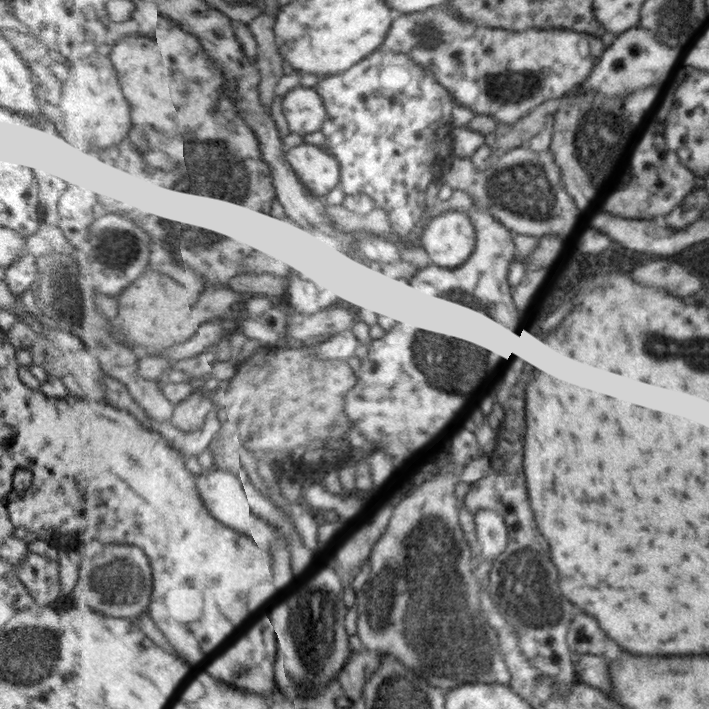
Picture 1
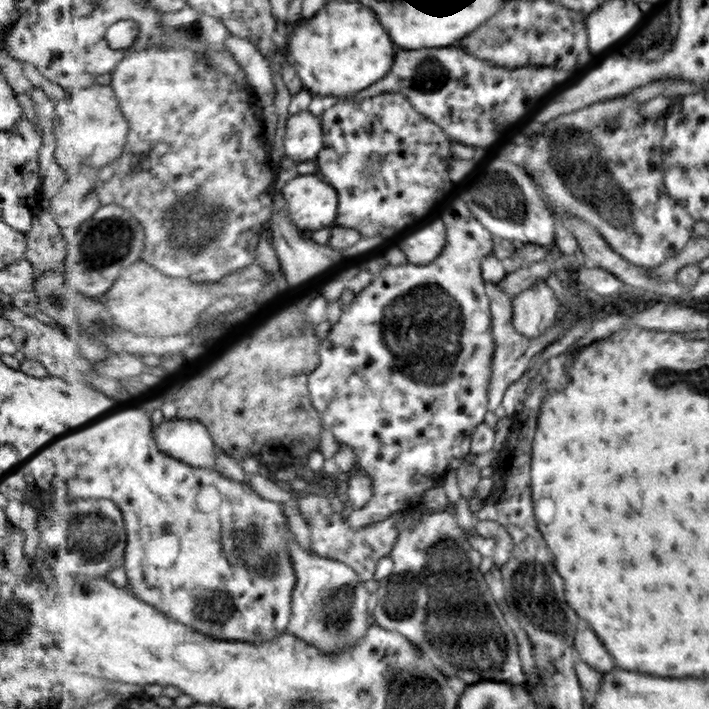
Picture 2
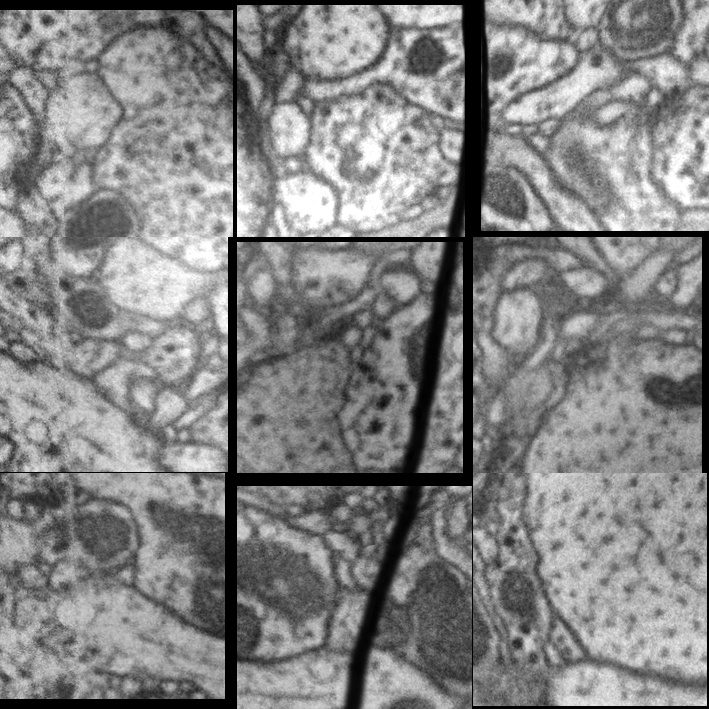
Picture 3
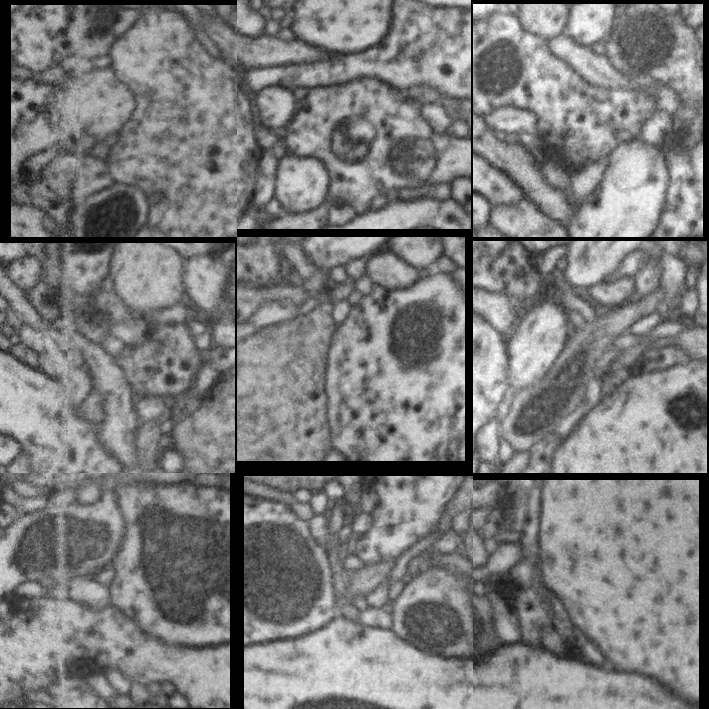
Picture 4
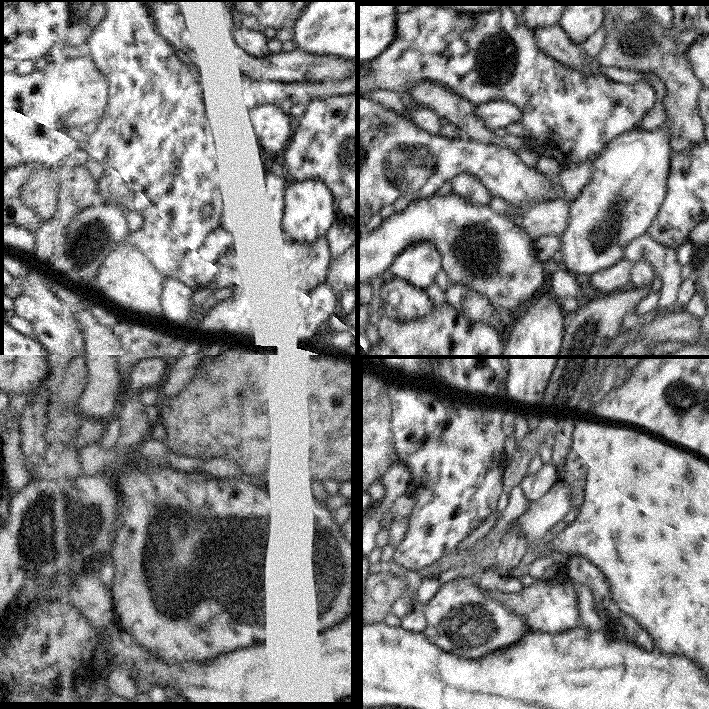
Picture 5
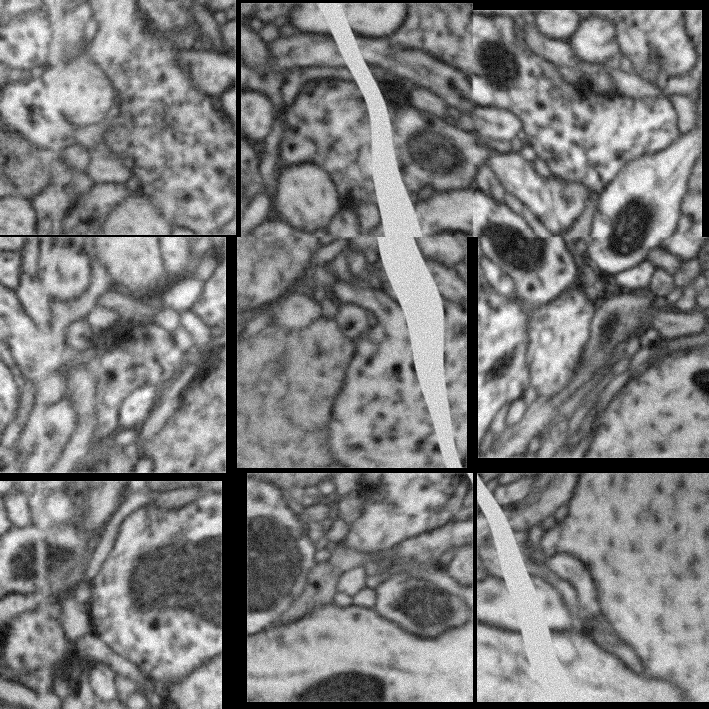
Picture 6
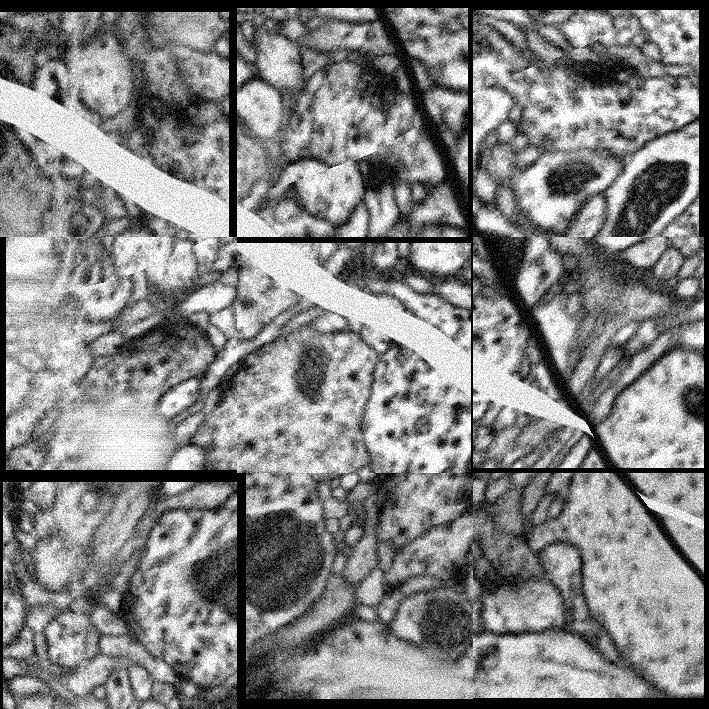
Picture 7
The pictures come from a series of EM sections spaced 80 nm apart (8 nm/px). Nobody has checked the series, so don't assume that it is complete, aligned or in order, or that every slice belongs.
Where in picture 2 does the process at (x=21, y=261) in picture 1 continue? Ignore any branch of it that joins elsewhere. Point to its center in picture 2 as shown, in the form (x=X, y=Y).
(x=17, y=277)

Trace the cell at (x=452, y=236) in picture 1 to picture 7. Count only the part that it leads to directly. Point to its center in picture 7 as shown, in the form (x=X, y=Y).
(x=438, y=251)

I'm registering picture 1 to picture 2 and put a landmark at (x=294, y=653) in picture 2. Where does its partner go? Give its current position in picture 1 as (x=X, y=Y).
(x=281, y=695)

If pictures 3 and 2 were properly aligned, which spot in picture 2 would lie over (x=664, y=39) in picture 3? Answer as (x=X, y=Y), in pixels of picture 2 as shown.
(x=668, y=44)

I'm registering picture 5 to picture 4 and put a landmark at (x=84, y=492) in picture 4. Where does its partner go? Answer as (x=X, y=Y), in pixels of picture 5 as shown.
(x=80, y=464)

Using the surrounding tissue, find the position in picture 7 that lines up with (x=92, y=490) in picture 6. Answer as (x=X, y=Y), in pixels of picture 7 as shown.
(x=121, y=487)

